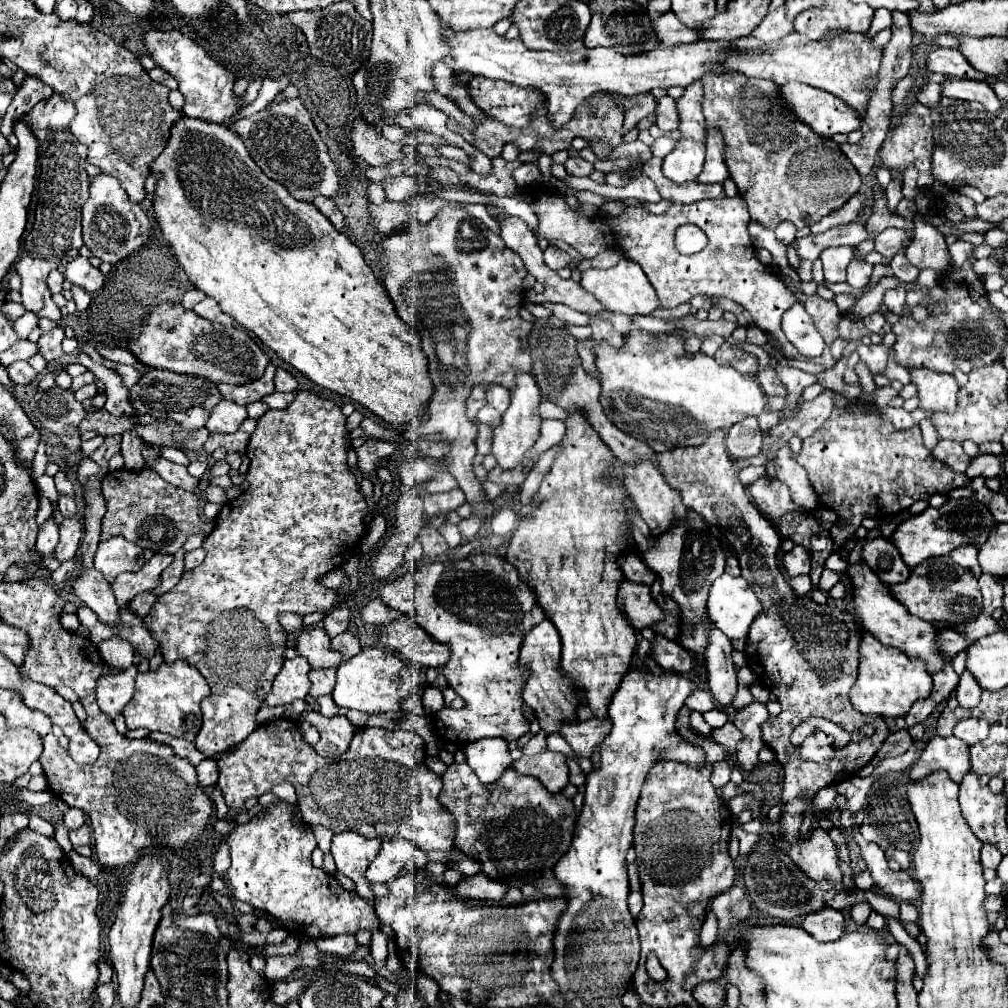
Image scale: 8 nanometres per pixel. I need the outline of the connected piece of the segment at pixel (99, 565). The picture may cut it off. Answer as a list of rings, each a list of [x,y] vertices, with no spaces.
[[[111,537],[109,541],[101,541],[95,553],[95,569],[101,571],[109,583],[113,583],[119,573],[139,571],[143,563],[143,549],[123,537]]]

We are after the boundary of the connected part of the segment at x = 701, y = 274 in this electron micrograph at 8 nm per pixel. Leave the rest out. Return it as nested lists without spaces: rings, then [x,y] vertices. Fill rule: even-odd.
[[[543,189],[539,193],[533,193],[533,211],[539,219],[539,229],[535,231],[537,239],[565,241],[571,247],[575,247],[585,259],[591,259],[591,257],[603,253],[603,249],[613,247],[613,241],[615,241],[621,247],[621,251],[625,253],[625,257],[629,257],[641,265],[641,269],[645,271],[647,279],[655,287],[659,301],[665,309],[673,309],[673,307],[689,301],[695,295],[727,297],[727,299],[733,299],[739,305],[743,305],[751,313],[751,317],[759,329],[775,335],[781,341],[785,357],[813,361],[825,369],[836,364],[836,360],[829,353],[829,347],[839,337],[837,325],[843,319],[839,307],[835,301],[821,299],[818,294],[809,296],[805,293],[801,293],[801,295],[793,293],[783,283],[783,279],[779,279],[773,273],[773,269],[769,265],[763,265],[757,259],[755,247],[747,233],[747,225],[749,225],[751,217],[747,211],[747,203],[743,203],[743,199],[739,195],[723,197],[723,199],[705,199],[705,201],[691,203],[691,205],[673,203],[661,215],[653,215],[645,207],[627,207],[623,213],[603,219],[603,215],[597,215],[597,217],[579,215],[579,209],[569,207],[563,195]],[[685,223],[697,225],[707,235],[709,243],[701,253],[695,253],[695,255],[677,253],[677,249],[673,245],[673,235],[675,235],[675,229]],[[795,303],[803,303],[803,309],[811,315],[817,325],[817,331],[825,339],[825,351],[821,357],[815,357],[815,359],[803,357],[787,341],[787,337],[781,331],[781,317]]]

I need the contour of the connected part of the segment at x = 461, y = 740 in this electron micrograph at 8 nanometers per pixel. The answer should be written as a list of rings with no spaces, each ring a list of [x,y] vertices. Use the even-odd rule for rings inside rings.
[[[479,553],[469,555],[463,561],[435,561],[429,565],[419,567],[411,575],[403,575],[399,581],[389,583],[381,589],[379,597],[391,609],[407,613],[407,597],[411,597],[415,605],[415,621],[437,641],[445,643],[451,649],[451,659],[443,667],[443,675],[447,677],[449,687],[463,697],[467,703],[465,709],[459,711],[439,711],[435,715],[435,729],[437,733],[455,745],[467,745],[487,737],[499,737],[505,741],[517,741],[521,735],[529,731],[529,721],[523,715],[523,697],[519,695],[519,683],[523,683],[523,667],[519,667],[519,647],[523,643],[523,631],[531,631],[535,623],[545,619],[545,611],[537,601],[537,595],[531,593],[531,587],[519,579],[519,573],[511,563],[505,561],[501,555],[493,553]],[[499,591],[521,591],[521,611],[513,611],[511,599]]]

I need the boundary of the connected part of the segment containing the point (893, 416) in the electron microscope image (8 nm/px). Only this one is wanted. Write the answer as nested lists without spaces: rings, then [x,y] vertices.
[[[883,407],[879,409],[879,413],[893,421],[893,425],[897,429],[907,429],[913,425],[919,425],[921,419],[929,419],[933,415],[933,411],[923,411],[923,409],[915,409],[915,411],[905,411],[905,409],[891,409],[891,407]]]

